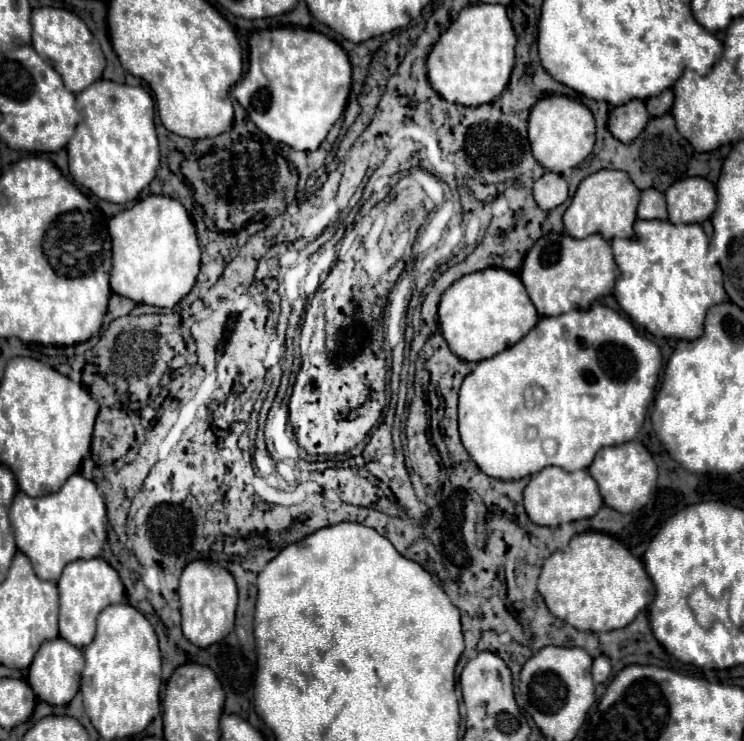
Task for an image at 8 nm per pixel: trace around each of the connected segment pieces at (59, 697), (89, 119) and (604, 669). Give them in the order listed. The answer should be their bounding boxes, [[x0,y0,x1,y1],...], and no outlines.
[[28,638,84,706],[72,80,160,204],[592,656,610,684]]

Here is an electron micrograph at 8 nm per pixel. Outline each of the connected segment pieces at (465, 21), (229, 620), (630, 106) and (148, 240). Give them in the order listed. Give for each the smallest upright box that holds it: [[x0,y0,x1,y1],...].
[[428,6,516,106],[178,560,238,648],[608,98,648,144],[108,194,200,308]]

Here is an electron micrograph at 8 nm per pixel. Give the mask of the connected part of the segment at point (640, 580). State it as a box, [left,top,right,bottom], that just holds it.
[538,530,654,632]

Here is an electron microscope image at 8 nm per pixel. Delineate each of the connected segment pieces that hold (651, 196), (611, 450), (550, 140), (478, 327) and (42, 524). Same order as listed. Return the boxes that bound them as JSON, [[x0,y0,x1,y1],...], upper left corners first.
[[638,188,666,220],[588,440,657,514],[528,94,594,172],[440,268,538,362],[10,474,106,582]]

